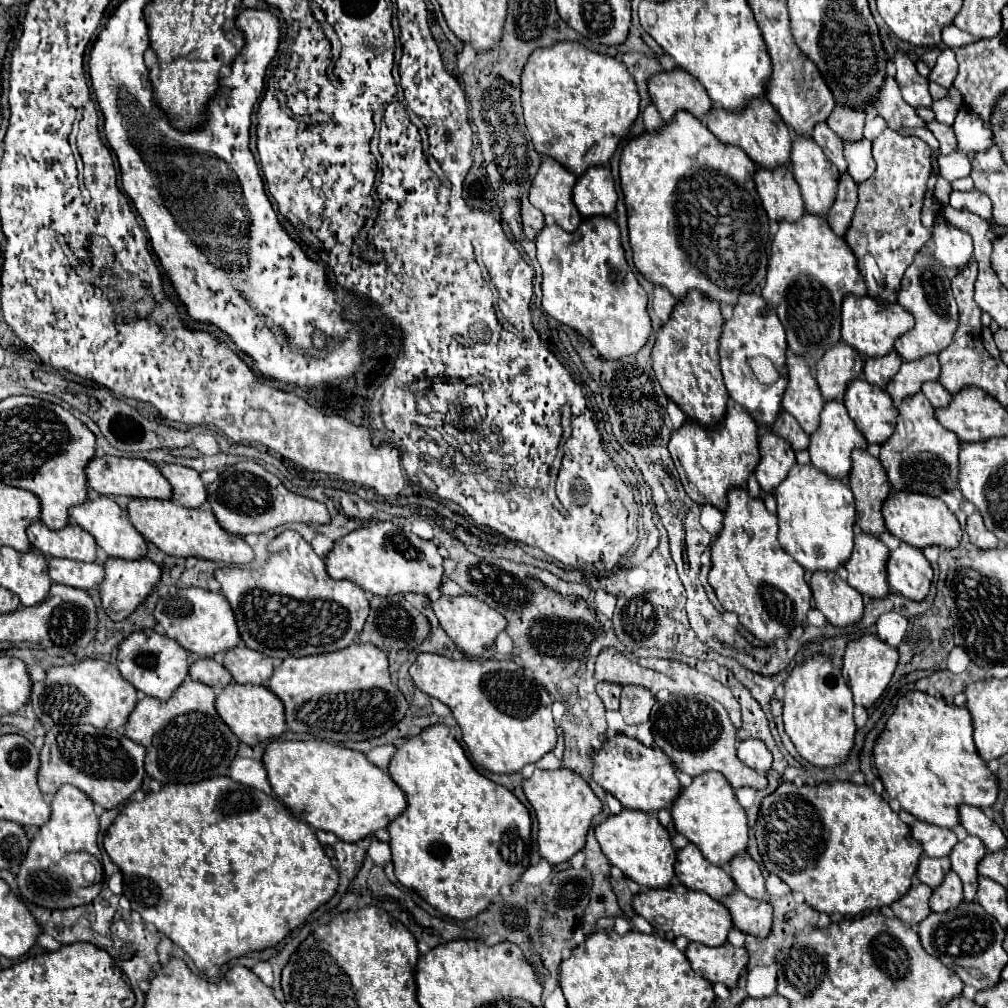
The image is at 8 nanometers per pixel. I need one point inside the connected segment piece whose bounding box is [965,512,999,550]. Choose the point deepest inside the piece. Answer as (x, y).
(979, 535)

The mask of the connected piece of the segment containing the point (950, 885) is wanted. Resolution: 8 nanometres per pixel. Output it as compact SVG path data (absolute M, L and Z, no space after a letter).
M949 872L947 878L939 888L933 890L931 896L931 910L933 912L947 912L957 908L963 902L963 884L955 872Z

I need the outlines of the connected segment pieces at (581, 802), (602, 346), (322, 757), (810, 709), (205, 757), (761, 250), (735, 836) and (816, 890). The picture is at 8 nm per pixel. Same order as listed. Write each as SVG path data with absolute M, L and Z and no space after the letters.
M567 768L535 770L533 776L523 782L523 792L531 802L539 822L537 846L541 856L549 860L549 864L561 864L573 858L585 846L587 830L591 828L593 818L601 814L603 802L579 774Z
M607 216L583 218L579 230L573 234L561 226L551 224L537 236L537 260L543 268L543 310L555 320L577 330L585 340L593 344L603 360L619 360L637 354L649 340L651 318L647 314L647 292L637 282L635 272L627 264L621 244L621 232L615 220Z
M273 740L263 756L269 784L289 810L315 830L333 832L339 840L359 842L387 828L407 810L407 796L393 778L371 764L363 752L323 740L283 742Z
M815 656L793 668L785 680L783 720L799 756L817 768L843 766L855 746L853 694L827 656Z
M187 678L167 702L151 696L137 702L125 724L125 736L145 746L145 770L159 784L191 784L227 774L237 756L239 738L217 714L215 698L211 686Z
M687 112L675 114L675 122L665 124L659 132L653 132L653 134L645 132L645 134L633 138L629 144L625 144L623 154L621 154L621 188L623 188L623 194L625 194L625 206L627 206L629 244L631 244L631 250L633 250L633 262L635 262L637 270L651 284L667 288L679 300L683 300L691 290L699 290L707 298L713 298L721 304L735 306L741 294L755 292L755 288L759 288L763 284L765 274L767 274L771 236L769 236L769 218L767 218L767 212L761 206L761 198L757 194L753 176L755 176L755 164L751 162L751 158L747 158L747 154L743 154L743 150L735 150L733 146L723 146L707 130L707 126L701 120L697 120L693 114L687 114Z
M705 772L697 776L689 788L683 788L677 802L673 802L671 806L671 814L677 832L693 842L701 850L701 854L715 866L725 866L731 862L731 858L747 850L747 814L737 802L731 784L719 772Z
M783 782L771 796L767 796L761 804L761 810L759 810L759 820L757 820L757 826L755 826L755 836L757 836L757 844L759 844L759 854L763 858L763 864L765 868L771 872L771 874L777 874L793 892L801 892L805 902L809 906L813 906L817 912L827 912L827 914L841 914L841 916L859 916L867 910L875 910L875 908L883 908L883 906L891 906L895 900L903 898L911 884L913 884L913 878L915 878L915 872L917 872L917 866L919 866L919 860L923 856L923 848L921 844L911 836L911 830L905 822L901 822L901 818L897 816L897 812L891 810L889 802L879 796L871 786L863 784L863 786L857 786L853 782L833 782L833 784L819 784L819 786L795 786L795 784L789 784L789 782Z

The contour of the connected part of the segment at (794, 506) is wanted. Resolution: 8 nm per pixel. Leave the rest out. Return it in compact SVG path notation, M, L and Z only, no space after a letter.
M795 464L789 478L777 486L775 500L779 542L795 562L809 572L837 572L849 560L855 544L855 498L845 482L835 482L833 478L819 474L811 464Z

